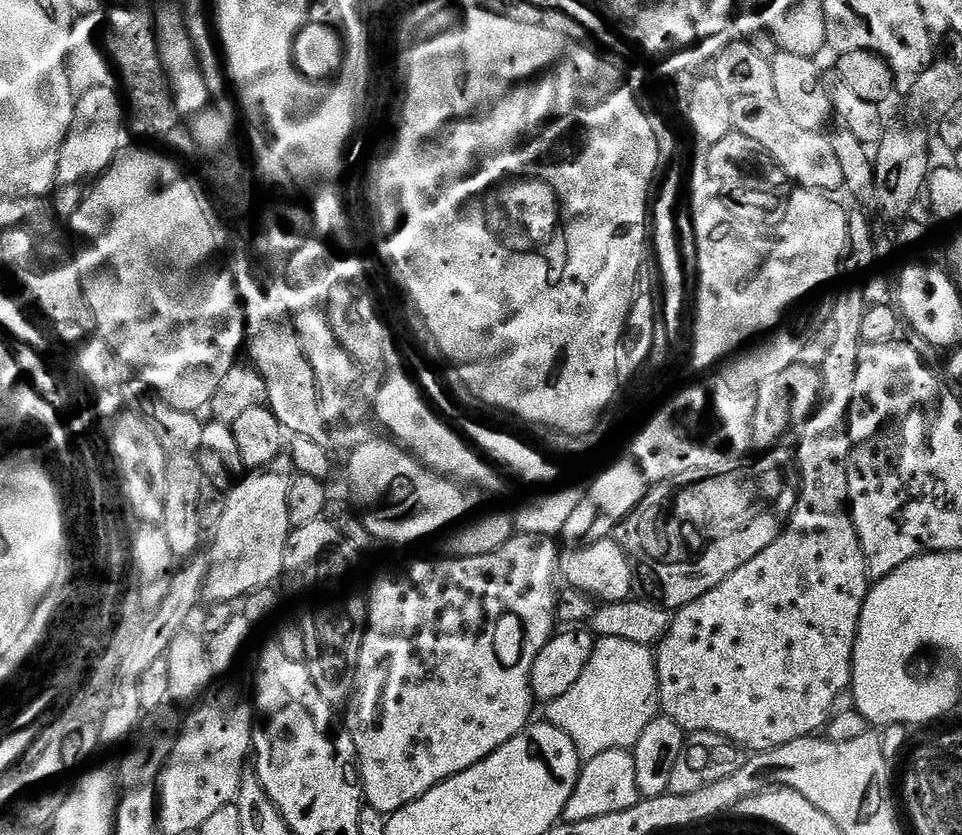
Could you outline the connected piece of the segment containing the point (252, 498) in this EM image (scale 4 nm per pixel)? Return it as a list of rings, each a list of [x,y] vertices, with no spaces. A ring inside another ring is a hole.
[[[281,454],[269,467],[249,471],[243,480],[227,489],[226,511],[222,513],[222,522],[218,522],[211,533],[212,552],[207,553],[205,601],[232,604],[259,588],[275,585],[275,580],[281,579],[284,551],[288,545],[289,531],[293,527],[288,509],[293,472],[291,459]]]

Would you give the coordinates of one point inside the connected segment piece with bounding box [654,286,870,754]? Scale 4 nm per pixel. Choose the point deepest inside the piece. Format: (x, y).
(759, 659)

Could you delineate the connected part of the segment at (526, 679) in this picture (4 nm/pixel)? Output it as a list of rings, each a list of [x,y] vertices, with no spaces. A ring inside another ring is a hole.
[[[514,534],[501,548],[481,556],[461,556],[459,558],[439,558],[440,560],[416,560],[405,568],[392,568],[384,572],[372,584],[372,593],[367,593],[368,627],[364,630],[362,650],[358,654],[356,667],[356,689],[347,705],[346,727],[356,747],[356,762],[360,770],[360,783],[364,789],[367,807],[385,814],[402,810],[410,802],[422,798],[443,780],[449,780],[462,770],[470,770],[482,762],[494,750],[506,746],[510,738],[528,727],[532,716],[532,667],[548,645],[558,628],[556,610],[558,595],[556,583],[562,580],[562,552],[557,541],[546,536],[525,536]]]

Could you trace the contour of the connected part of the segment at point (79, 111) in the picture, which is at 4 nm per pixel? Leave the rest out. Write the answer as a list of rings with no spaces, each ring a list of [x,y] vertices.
[[[107,86],[92,89],[88,93],[80,94],[76,100],[72,125],[62,142],[62,150],[58,158],[56,184],[59,187],[54,192],[54,197],[56,196],[54,212],[57,217],[58,215],[64,218],[73,216],[78,210],[82,196],[72,188],[78,187],[79,184],[87,185],[103,176],[104,171],[114,163],[117,156],[121,155],[125,147],[123,144],[130,140],[130,132],[126,127],[126,108],[122,103],[121,93],[117,89],[115,92],[113,88]]]

